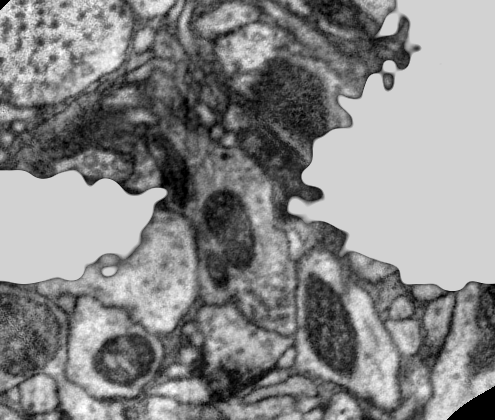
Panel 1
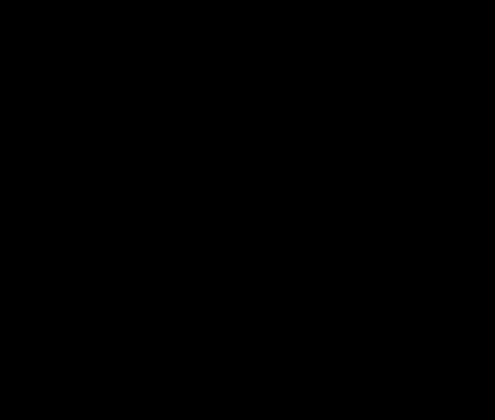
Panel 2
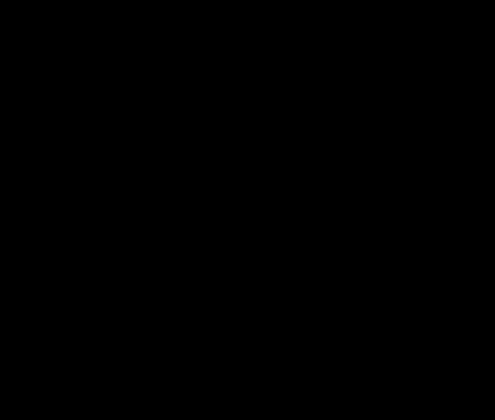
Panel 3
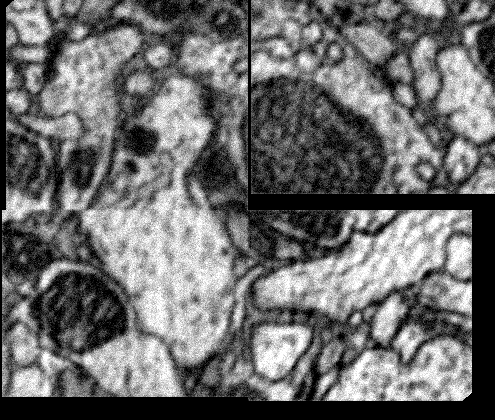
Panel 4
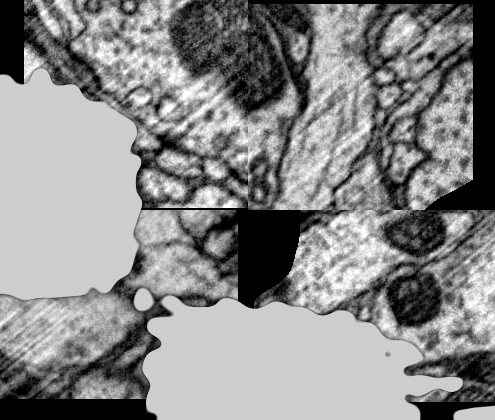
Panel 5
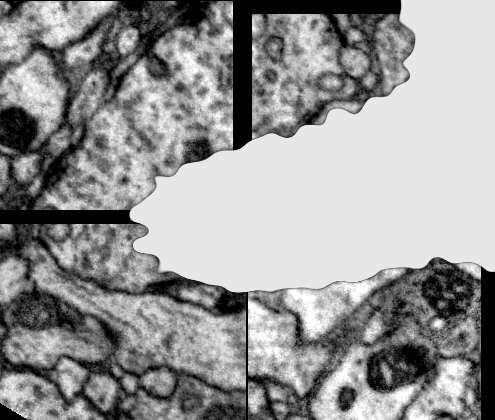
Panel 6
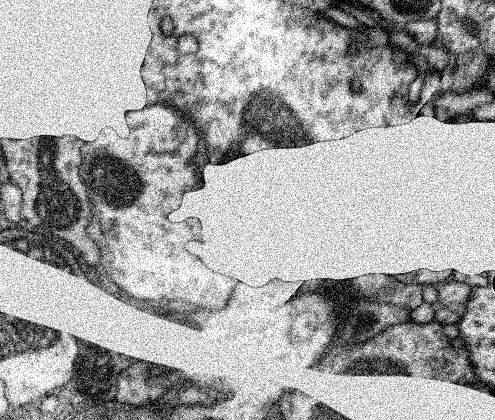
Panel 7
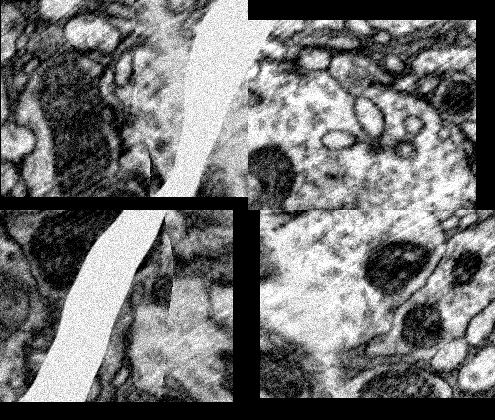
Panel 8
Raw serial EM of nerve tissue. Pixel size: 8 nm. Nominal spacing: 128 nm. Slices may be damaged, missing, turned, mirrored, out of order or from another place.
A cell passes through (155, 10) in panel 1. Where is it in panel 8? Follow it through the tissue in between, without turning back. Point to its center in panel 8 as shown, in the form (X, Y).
(10, 143)

